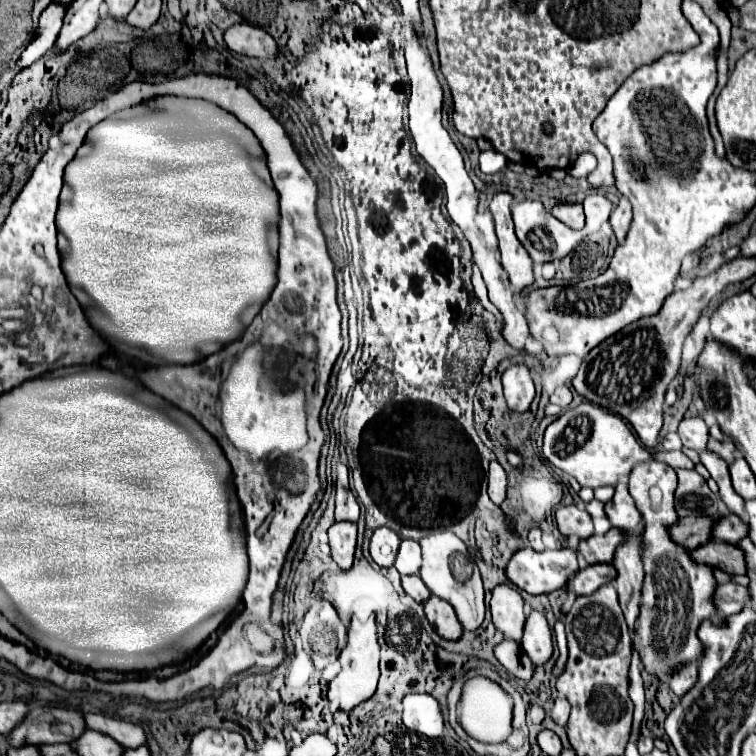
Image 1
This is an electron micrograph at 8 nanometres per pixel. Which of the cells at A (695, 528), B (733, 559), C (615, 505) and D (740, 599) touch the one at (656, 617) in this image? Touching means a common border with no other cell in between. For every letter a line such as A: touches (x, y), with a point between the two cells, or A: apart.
A: touches (672, 540)
B: touches (698, 563)
C: touches (635, 505)
D: touches (714, 604)

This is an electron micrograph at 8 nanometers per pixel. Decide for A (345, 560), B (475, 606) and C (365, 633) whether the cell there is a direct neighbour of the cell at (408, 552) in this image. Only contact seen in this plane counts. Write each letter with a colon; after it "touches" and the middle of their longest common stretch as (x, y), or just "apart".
A: apart
B: touches (421, 556)
C: apart

